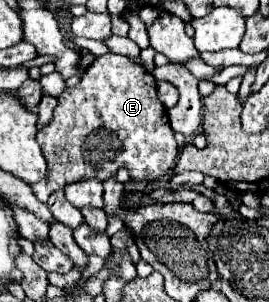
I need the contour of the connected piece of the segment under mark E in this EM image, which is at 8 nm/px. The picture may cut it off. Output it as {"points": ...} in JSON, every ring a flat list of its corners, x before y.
{"points":[[115,53,97,57,87,67,81,81,59,95,59,105,55,107,53,119,37,133,37,143,41,145,43,157,47,161,47,175,39,183,31,185,33,193,41,203,47,203,51,193,67,187,69,183,91,177,105,181,113,177,121,167,129,169,131,179,135,181,155,181,163,177,169,169,173,169,179,153,173,129,169,127,169,119,165,119,165,115,167,109,157,97,157,81,149,71,131,63,129,57]]}

